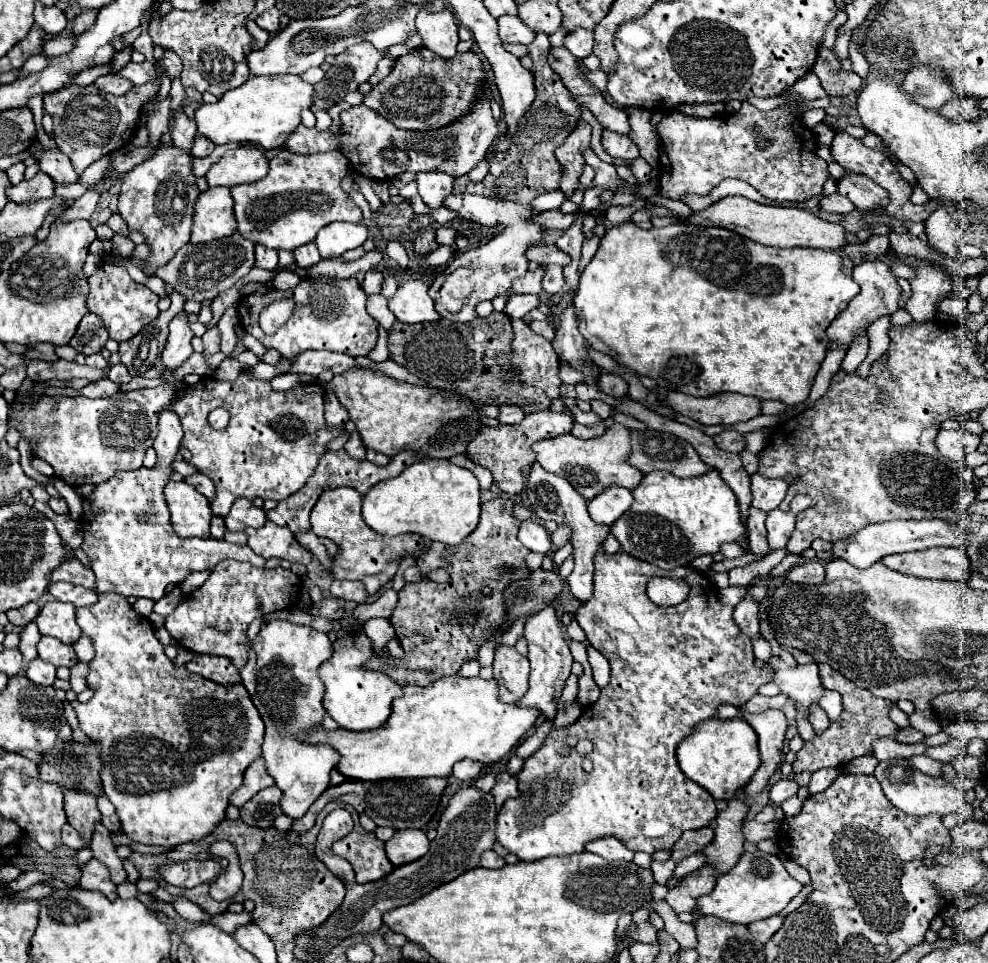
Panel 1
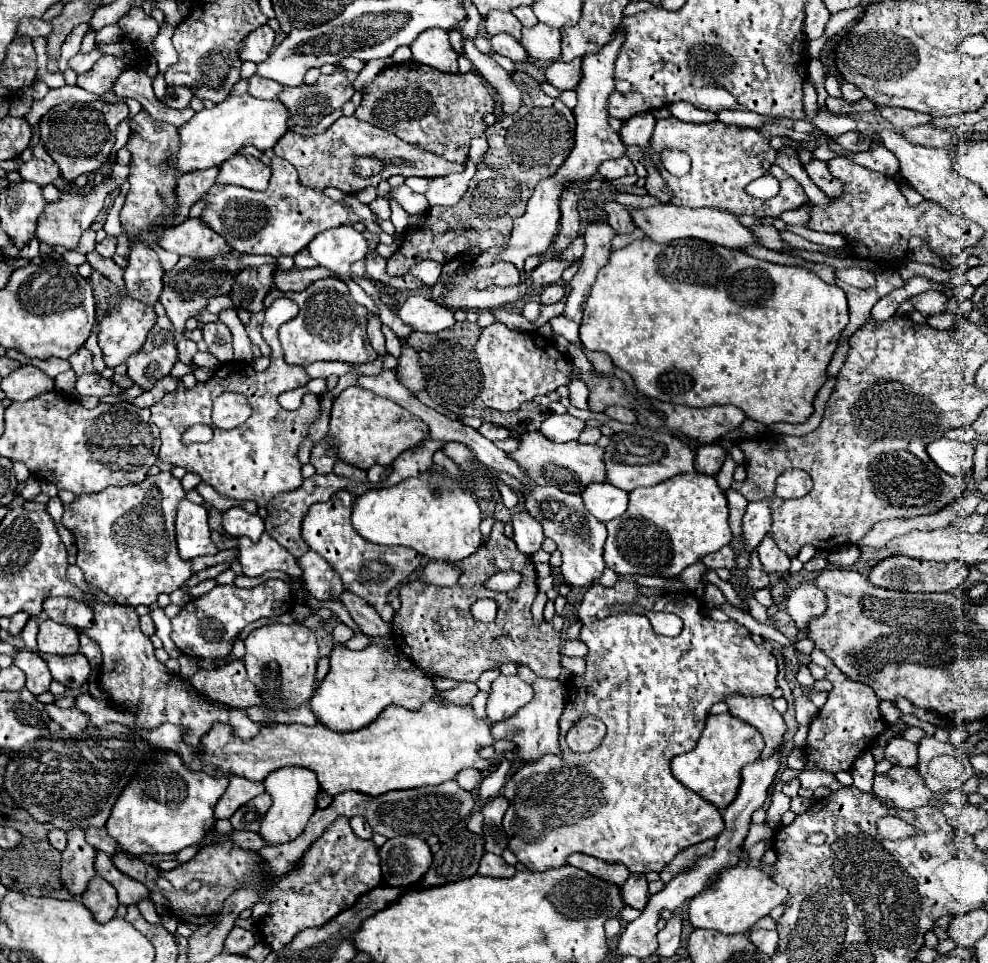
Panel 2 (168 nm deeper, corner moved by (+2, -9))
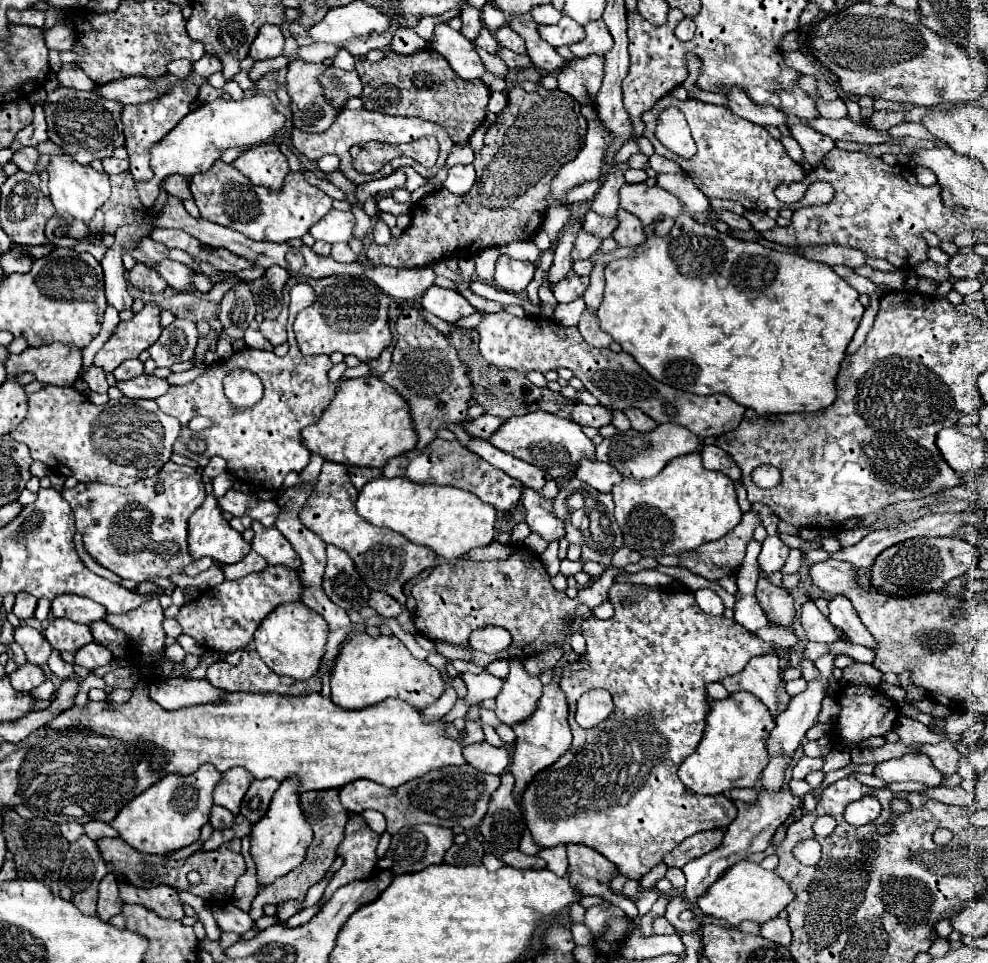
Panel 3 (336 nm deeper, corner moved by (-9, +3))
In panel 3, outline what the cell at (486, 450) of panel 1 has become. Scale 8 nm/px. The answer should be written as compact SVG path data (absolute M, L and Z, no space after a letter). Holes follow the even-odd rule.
M576 404L572 418L580 426L592 426L592 428L602 428L606 424L612 424L612 412L608 408L602 408L602 406Z

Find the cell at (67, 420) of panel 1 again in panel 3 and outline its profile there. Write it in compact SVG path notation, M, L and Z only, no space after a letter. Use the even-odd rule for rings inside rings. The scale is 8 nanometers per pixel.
M46 386L30 394L28 416L12 432L12 438L26 444L32 458L44 462L56 474L74 476L78 482L128 486L162 470L170 460L178 432L180 422L160 412L154 400L124 398L96 406L72 386Z

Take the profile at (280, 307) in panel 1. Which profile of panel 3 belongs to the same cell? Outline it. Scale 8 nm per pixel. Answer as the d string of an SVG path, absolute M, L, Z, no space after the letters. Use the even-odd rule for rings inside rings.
M308 284L292 286L290 318L288 318L290 350L284 358L278 358L274 352L244 348L242 352L234 352L234 356L230 360L214 362L196 380L192 380L184 386L170 386L164 396L156 398L158 408L164 414L174 416L182 424L180 436L174 442L176 454L196 460L200 468L204 468L212 456L222 456L228 462L228 470L234 476L238 476L240 480L244 480L248 484L258 484L258 486L264 486L270 490L278 490L288 472L300 472L308 464L310 452L300 444L300 430L316 424L336 394L336 384L332 384L328 380L328 370L332 368L330 358L328 356L302 356L302 352L298 350L298 344L296 344L294 332L292 332L296 314L300 310L312 306L314 300L316 300L316 294L314 294L312 286L308 286ZM234 368L248 368L260 380L264 380L264 398L260 402L256 402L256 406L238 410L238 408L232 408L232 404L224 396L222 378ZM198 414L208 416L212 420L212 426L208 430L200 432L198 436L188 434L188 422ZM188 438L204 440L208 444L206 452L200 456L188 452L186 450Z

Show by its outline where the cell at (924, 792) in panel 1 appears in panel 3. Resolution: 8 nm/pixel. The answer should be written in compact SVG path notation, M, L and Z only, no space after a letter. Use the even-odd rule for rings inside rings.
M912 752L908 756L892 758L888 762L874 766L874 776L886 780L886 782L908 782L916 780L926 786L940 786L944 780L944 774L938 772L932 764L932 760L922 752Z

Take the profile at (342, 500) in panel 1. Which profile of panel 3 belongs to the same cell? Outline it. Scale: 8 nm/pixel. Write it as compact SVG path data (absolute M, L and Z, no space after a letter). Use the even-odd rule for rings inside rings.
M324 464L316 480L316 488L312 488L312 496L306 500L300 512L300 522L316 536L320 536L326 544L332 544L348 552L362 580L372 590L386 592L400 604L404 604L406 602L406 596L402 592L404 584L416 578L426 568L432 568L436 554L426 546L416 546L408 542L404 536L392 530L372 526L370 522L360 518L356 512L356 498L358 490L352 486L346 468L340 464Z

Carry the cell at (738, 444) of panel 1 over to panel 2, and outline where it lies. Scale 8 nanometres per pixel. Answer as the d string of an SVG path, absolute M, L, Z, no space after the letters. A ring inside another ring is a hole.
M701 444L697 448L697 458L695 458L695 468L697 472L703 474L717 474L719 468L723 466L727 458L727 450L719 444Z

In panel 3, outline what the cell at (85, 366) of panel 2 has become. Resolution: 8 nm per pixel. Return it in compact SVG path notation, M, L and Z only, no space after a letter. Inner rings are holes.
M90 366L90 368L88 368L88 372L84 374L84 382L90 386L92 392L100 392L100 394L108 392L106 374L104 374L100 368L96 368L96 366Z

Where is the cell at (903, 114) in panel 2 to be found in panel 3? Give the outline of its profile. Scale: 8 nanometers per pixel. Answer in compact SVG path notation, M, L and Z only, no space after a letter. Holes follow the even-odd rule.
M886 110L874 112L866 120L866 126L868 128L876 128L876 130L888 130L888 128L900 124L904 120L904 114L906 114L906 110L900 110L900 112L886 112Z

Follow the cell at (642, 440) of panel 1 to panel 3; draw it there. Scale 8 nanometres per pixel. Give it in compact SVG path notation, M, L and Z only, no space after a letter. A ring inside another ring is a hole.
M660 424L652 432L616 432L612 438L606 438L602 440L602 444L596 446L596 460L612 464L622 476L642 480L656 476L672 458L698 452L700 446L700 438L692 436L692 432L688 432L686 428L680 428L678 424Z

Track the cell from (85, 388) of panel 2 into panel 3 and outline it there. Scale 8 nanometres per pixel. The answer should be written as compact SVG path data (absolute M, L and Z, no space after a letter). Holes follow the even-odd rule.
M142 374L138 378L126 380L126 382L118 382L116 384L118 390L128 396L128 398L148 398L148 400L156 400L158 396L162 396L170 386L166 380L162 378L154 378L148 374Z

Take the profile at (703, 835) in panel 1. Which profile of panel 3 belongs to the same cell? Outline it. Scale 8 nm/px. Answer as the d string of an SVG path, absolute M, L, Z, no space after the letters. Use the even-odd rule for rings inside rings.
M706 830L706 832L698 832L690 838L686 838L684 842L680 842L672 852L668 852L668 856L664 856L664 864L668 868L684 868L684 864L688 864L690 860L696 860L712 850L716 850L722 844L724 838L724 830Z

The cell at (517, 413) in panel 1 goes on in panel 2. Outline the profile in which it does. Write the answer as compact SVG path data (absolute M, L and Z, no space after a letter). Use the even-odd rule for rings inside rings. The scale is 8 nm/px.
M483 422L481 428L479 428L479 434L483 434L485 438L489 438L491 442L497 442L497 440L505 440L511 436L511 432L507 428L501 428L501 426L495 426L491 422Z

